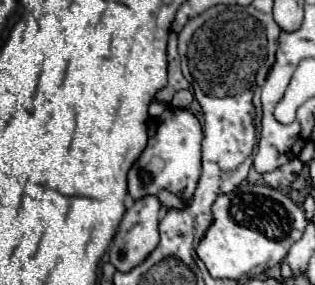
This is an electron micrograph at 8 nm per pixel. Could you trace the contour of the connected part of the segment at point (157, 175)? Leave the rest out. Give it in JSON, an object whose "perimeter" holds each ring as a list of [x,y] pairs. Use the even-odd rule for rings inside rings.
{"perimeter":[[[167,107],[163,115],[155,117],[149,121],[149,143],[145,147],[145,151],[141,153],[141,157],[137,159],[137,163],[131,167],[129,171],[129,195],[133,199],[139,199],[143,195],[157,195],[165,207],[183,207],[187,203],[187,199],[193,195],[193,189],[199,181],[199,173],[201,173],[201,125],[197,121],[197,117],[185,109],[175,109],[175,107]]]}

